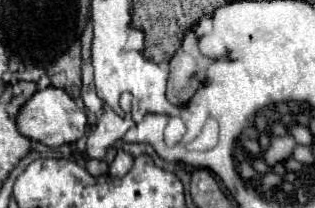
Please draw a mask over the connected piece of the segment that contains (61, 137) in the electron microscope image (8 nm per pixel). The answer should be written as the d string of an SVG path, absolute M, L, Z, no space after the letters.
M46 87L46 89L36 91L32 95L32 99L20 109L16 123L18 123L18 131L24 137L28 137L32 141L40 141L48 147L76 143L86 133L86 127L88 127L86 113L82 109L78 109L78 105L74 103L74 99L68 93L64 93L62 89L56 89L56 87Z

